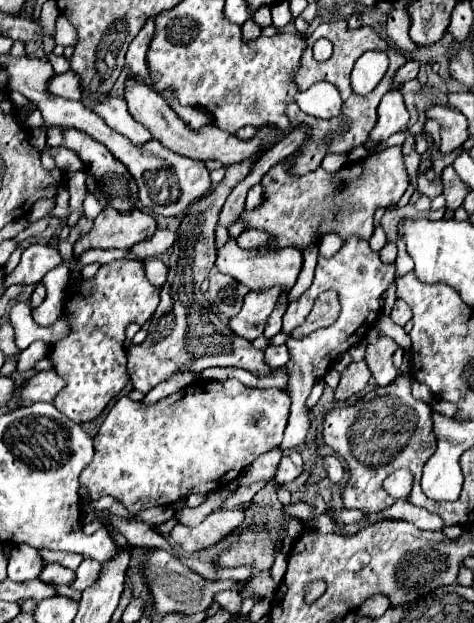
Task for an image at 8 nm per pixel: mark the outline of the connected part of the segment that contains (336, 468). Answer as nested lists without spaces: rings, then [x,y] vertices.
[[[324,456],[324,470],[326,470],[328,478],[330,478],[334,484],[342,482],[342,478],[344,478],[344,468],[342,468],[342,464],[340,464],[338,458],[334,458],[334,456]]]

